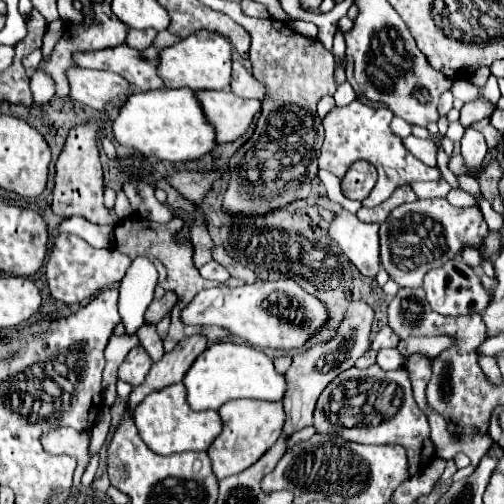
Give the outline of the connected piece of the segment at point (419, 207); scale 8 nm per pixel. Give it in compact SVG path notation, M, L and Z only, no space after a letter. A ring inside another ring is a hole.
M421 199L417 203L405 203L405 207L393 209L389 219L381 223L379 237L381 237L381 263L385 271L391 275L391 279L397 281L401 287L421 287L427 271L441 267L445 261L461 253L465 247L481 249L483 239L487 237L487 223L477 207L461 209L453 207L447 199Z

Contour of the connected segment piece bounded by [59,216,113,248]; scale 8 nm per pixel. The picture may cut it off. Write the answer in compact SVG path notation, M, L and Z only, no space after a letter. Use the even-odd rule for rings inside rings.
M73 216L62 220L59 224L59 231L77 234L96 248L109 248L113 244L113 227L96 225L81 217Z

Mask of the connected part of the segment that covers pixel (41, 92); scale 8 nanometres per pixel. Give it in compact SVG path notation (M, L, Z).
M35 71L31 75L31 91L35 103L45 103L51 101L55 95L55 81L51 75L45 77L45 71Z

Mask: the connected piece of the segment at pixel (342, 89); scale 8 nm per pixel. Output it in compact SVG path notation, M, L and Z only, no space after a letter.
M345 81L343 85L339 85L339 89L337 89L337 93L333 97L335 97L337 105L347 105L347 103L351 103L355 99L355 93L353 93L351 85Z

